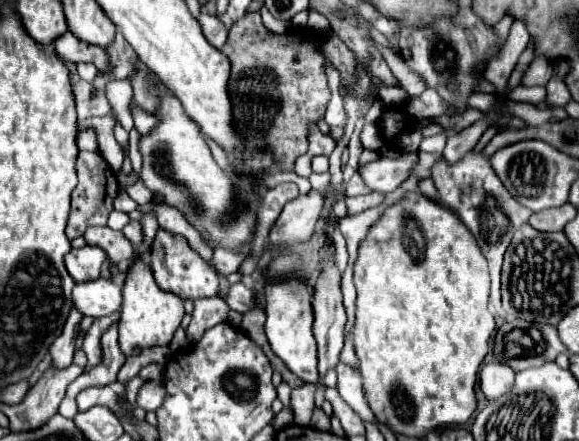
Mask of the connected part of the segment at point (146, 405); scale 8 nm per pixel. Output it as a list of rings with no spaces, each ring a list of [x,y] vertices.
[[[145,381],[137,393],[137,405],[145,411],[155,411],[165,397],[165,387],[161,381]]]

